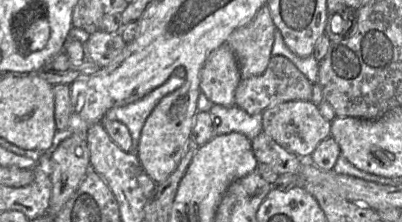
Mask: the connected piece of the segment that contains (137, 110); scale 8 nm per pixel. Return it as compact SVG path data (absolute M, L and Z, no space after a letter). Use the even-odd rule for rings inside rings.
M172 74L166 82L152 90L141 99L124 106L113 107L106 113L111 121L123 123L132 137L132 151L136 153L141 132L145 121L152 113L159 101L184 84L185 79Z

